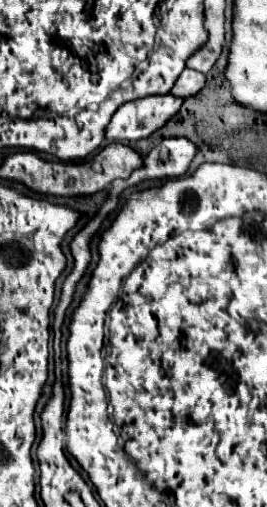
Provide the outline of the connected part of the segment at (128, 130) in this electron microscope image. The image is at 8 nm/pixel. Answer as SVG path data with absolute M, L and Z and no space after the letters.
M165 93L145 99L135 99L121 105L109 127L105 129L107 141L137 141L145 139L157 129L161 129L181 107L181 99Z

